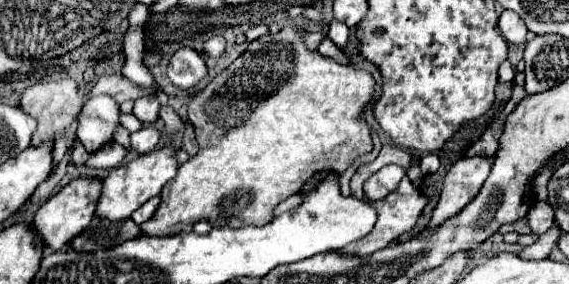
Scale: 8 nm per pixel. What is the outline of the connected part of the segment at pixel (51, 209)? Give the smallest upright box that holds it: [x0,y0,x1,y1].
[32,176,102,250]

